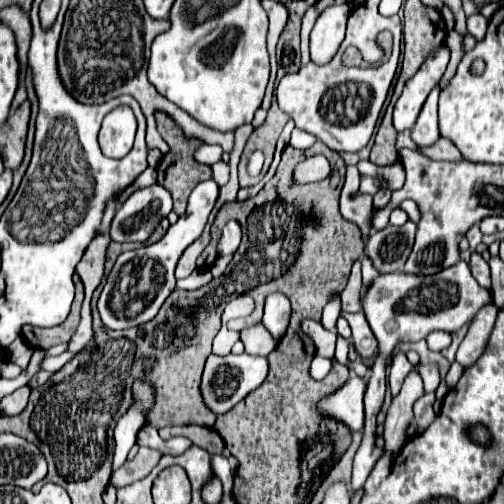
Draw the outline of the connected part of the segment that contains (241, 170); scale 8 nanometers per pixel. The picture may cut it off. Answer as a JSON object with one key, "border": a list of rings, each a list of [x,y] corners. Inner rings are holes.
{"border":[[[272,106],[272,110],[268,110],[268,116],[264,120],[264,124],[260,128],[254,128],[254,132],[250,134],[246,146],[244,146],[244,152],[242,152],[242,158],[240,158],[240,164],[238,164],[238,176],[240,176],[240,186],[254,186],[256,182],[260,182],[272,162],[272,154],[274,154],[274,148],[276,148],[276,140],[284,128],[284,124],[288,122],[288,116],[282,112],[282,110],[276,110],[276,106]],[[254,150],[262,150],[264,156],[266,156],[266,162],[264,162],[264,168],[262,168],[262,174],[258,178],[250,178],[248,172],[246,172],[246,162],[250,158],[250,154]]]}

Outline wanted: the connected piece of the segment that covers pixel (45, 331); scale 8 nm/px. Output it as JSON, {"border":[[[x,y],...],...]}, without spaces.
{"border":[[[74,282],[74,284],[76,284],[76,298],[74,298],[74,304],[72,304],[72,310],[70,310],[66,322],[62,322],[62,326],[52,326],[52,328],[24,326],[22,336],[28,340],[28,344],[32,344],[32,346],[54,346],[54,344],[64,344],[70,340],[74,328],[78,326],[80,306],[82,306],[82,298],[84,298],[82,282]]]}

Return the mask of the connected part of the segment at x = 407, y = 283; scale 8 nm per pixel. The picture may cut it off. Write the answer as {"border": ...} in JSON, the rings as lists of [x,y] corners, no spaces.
{"border":[[[458,262],[432,276],[412,276],[406,272],[378,274],[368,288],[362,288],[364,314],[378,340],[380,356],[390,356],[398,342],[418,342],[436,330],[458,330],[482,306],[493,302],[491,297],[491,292],[472,278],[466,262]]]}

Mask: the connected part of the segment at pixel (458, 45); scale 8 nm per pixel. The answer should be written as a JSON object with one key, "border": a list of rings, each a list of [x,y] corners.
{"border":[[[456,30],[448,32],[448,34],[446,34],[446,44],[448,44],[450,52],[452,52],[452,58],[450,58],[450,64],[448,64],[448,70],[446,70],[444,78],[442,78],[440,88],[444,88],[444,86],[450,82],[450,78],[452,78],[454,72],[456,72],[458,62],[460,62],[462,56],[464,56],[464,34],[460,34],[460,32],[456,32]]]}

